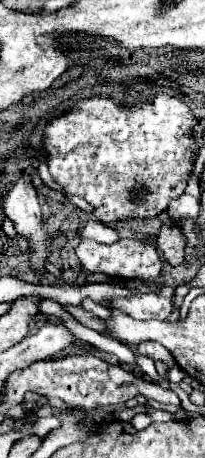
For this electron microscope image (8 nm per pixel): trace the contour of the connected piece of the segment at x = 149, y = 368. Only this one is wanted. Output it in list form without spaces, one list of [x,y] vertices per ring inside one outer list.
[[[128,345],[128,347],[130,347],[130,349],[134,351],[134,355],[136,355],[136,365],[138,365],[138,367],[142,367],[142,371],[144,371],[144,373],[146,373],[146,375],[148,375],[152,381],[156,381],[156,383],[158,383],[160,387],[164,387],[164,389],[166,389],[166,387],[170,387],[170,385],[168,385],[168,383],[166,383],[166,381],[164,381],[164,379],[162,379],[162,377],[156,373],[154,361],[152,361],[150,357],[144,357],[144,355],[140,355],[136,345]]]

